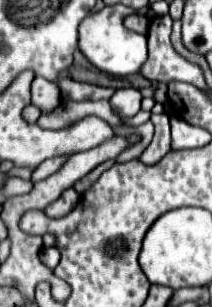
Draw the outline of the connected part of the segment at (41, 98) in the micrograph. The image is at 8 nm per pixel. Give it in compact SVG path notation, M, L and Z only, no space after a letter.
M35 77L31 85L31 103L41 109L41 113L51 113L61 105L61 91L57 83L45 79L45 77Z

